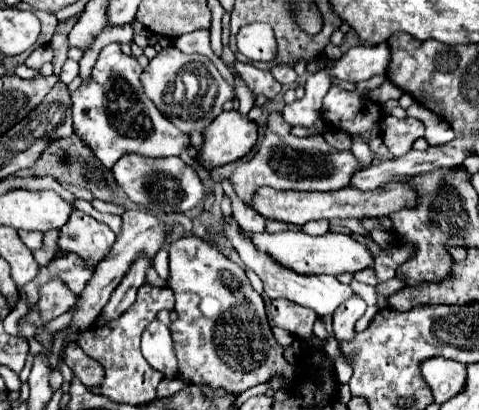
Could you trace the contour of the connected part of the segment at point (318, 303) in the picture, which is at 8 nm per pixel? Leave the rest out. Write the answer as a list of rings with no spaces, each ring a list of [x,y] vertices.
[[[232,215],[220,219],[220,227],[222,227],[222,235],[232,243],[232,247],[238,251],[242,263],[250,269],[256,271],[256,275],[262,279],[264,283],[264,291],[270,299],[278,299],[278,297],[286,297],[302,307],[308,307],[312,311],[316,311],[318,315],[328,315],[334,313],[334,309],[338,309],[338,305],[342,301],[346,301],[346,297],[352,297],[354,291],[350,289],[350,285],[342,285],[336,277],[330,275],[304,275],[304,273],[296,273],[294,269],[288,269],[280,263],[276,263],[268,253],[256,249],[256,245],[244,235],[244,231],[240,229],[240,225],[236,223],[236,219]]]

